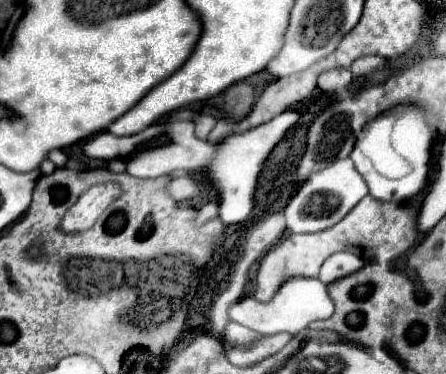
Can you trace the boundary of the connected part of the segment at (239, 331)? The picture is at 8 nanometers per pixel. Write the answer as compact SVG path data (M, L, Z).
M233 321L223 329L223 343L225 345L235 345L235 343L239 343L239 345L251 345L259 337L261 335L257 331L251 331L251 329L247 329L247 327L239 325L239 323L233 323Z

